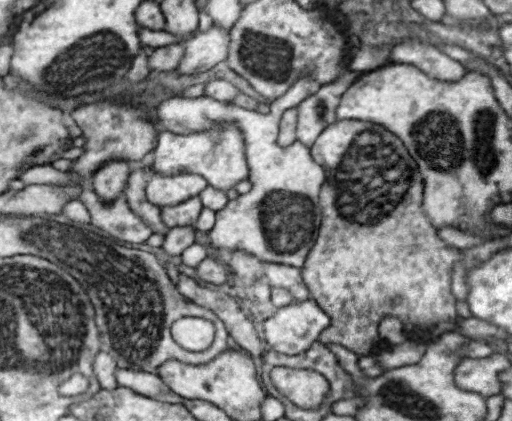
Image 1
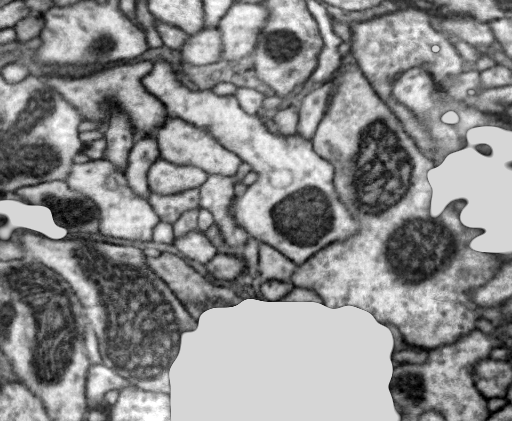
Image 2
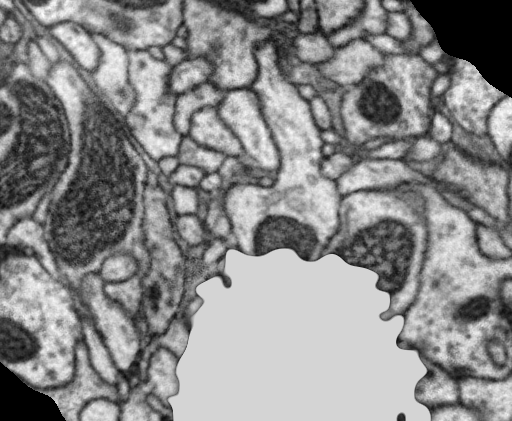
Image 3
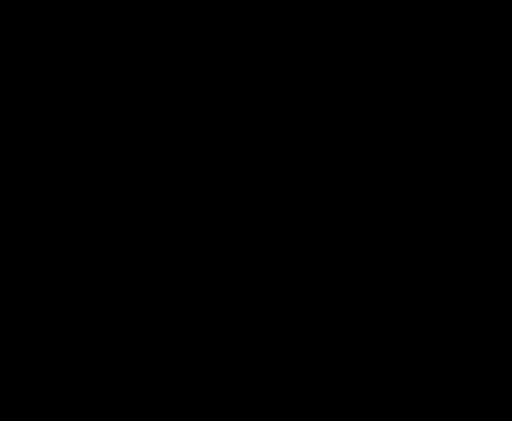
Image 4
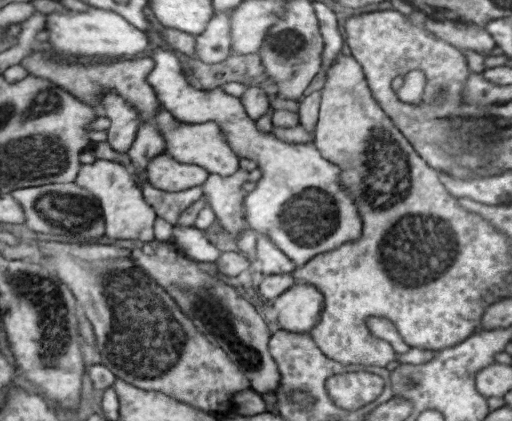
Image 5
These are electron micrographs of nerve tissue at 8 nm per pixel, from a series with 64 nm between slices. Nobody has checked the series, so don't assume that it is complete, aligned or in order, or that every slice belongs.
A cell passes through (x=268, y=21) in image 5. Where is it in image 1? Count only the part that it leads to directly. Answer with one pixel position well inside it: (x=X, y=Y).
(x=203, y=51)

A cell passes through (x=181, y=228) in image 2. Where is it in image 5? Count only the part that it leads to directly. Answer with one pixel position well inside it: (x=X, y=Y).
(x=188, y=219)

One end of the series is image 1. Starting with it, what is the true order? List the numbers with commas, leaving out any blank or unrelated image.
1, 3, 2, 5

